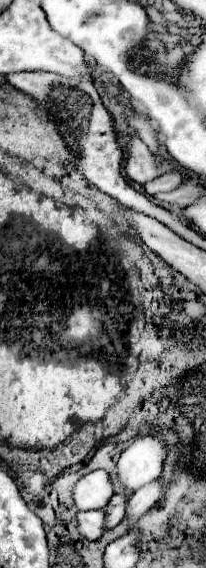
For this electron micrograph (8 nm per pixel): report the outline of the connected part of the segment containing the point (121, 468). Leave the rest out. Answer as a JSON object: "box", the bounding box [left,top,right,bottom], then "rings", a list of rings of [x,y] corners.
{"box":[117,437,165,491],"rings":[[[157,437],[135,439],[117,461],[117,479],[127,491],[137,491],[161,475],[165,445]]]}

